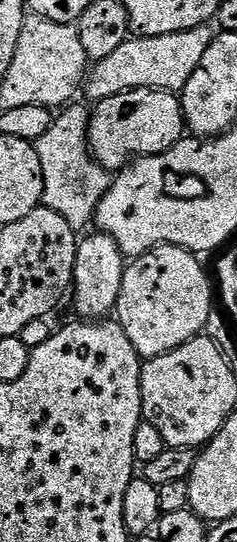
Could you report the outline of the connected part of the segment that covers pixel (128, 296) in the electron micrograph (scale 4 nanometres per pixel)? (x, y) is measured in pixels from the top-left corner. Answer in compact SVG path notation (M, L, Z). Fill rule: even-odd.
M154 247L149 253L126 264L114 314L121 329L125 329L125 337L133 341L133 349L137 349L137 353L144 360L169 353L185 345L190 339L204 334L209 317L213 314L213 283L209 275L207 280L199 259L200 256L196 252L187 251L183 247Z

